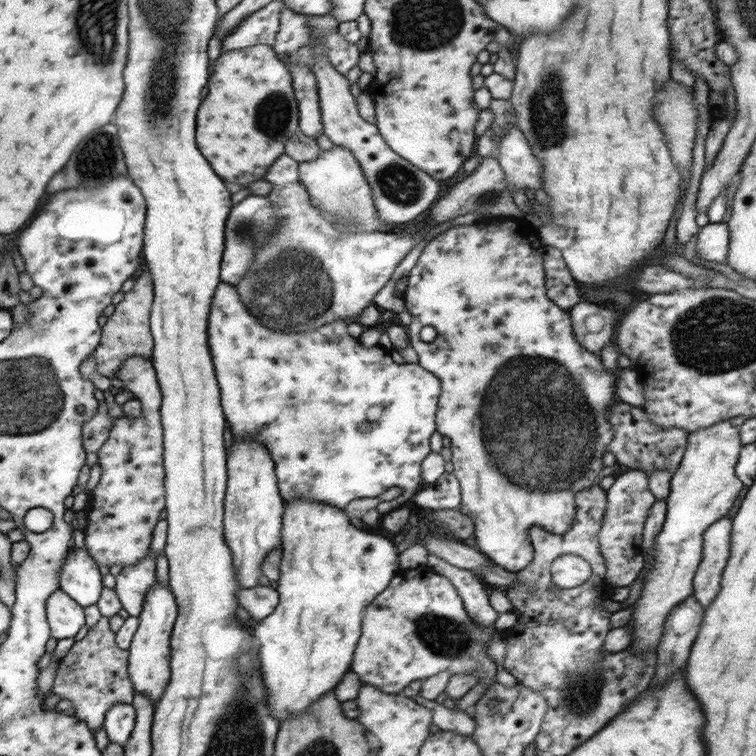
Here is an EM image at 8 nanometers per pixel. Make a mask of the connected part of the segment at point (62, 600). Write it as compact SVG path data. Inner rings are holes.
M62 589L49 597L46 610L47 621L50 622L50 636L56 641L76 637L86 625L86 608Z

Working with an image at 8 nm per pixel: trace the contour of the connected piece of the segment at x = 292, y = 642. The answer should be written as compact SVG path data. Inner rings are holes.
M300 498L284 501L281 549L279 604L270 616L251 626L259 648L259 672L266 686L266 702L279 724L290 716L304 714L322 694L335 690L337 683L351 669L354 650L361 638L365 609L400 571L399 553L388 535L354 527L345 510L322 502Z

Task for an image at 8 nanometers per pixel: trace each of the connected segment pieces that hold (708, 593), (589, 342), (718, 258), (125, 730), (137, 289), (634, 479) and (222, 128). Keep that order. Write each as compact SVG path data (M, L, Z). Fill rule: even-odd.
M732 515L710 524L703 534L702 560L693 578L695 600L705 610L720 593L721 578L731 552Z
M586 301L578 302L568 311L576 341L600 357L602 348L610 344L620 314Z
M708 223L697 232L696 253L705 261L725 263L729 252L727 223Z
M114 704L106 712L103 728L109 743L126 746L136 725L136 709L131 704Z
M148 270L140 271L135 277L132 290L125 292L124 299L115 306L113 314L107 318L106 324L101 328L100 344L92 355L96 368L102 376L116 378L124 360L132 356L151 358L154 343L150 330L153 298L152 273Z
M630 469L619 475L606 490L608 504L602 530L598 533L600 552L607 564L605 583L615 588L630 586L644 567L642 532L650 507L657 501L649 487L649 475L640 469Z
M256 44L240 50L222 52L215 60L212 78L208 78L208 96L198 108L196 142L200 152L212 164L214 172L226 182L248 188L265 178L268 168L285 154L285 145L299 130L299 106L288 66L268 44Z

